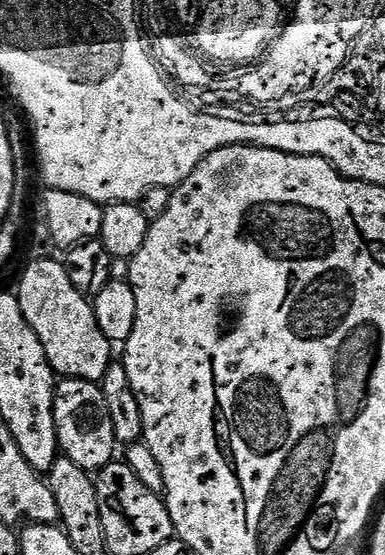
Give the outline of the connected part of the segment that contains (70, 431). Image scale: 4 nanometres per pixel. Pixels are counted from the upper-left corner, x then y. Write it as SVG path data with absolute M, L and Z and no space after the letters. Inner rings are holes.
M60 379L55 386L53 410L62 455L92 474L116 459L117 441L113 418L109 418L109 402L105 402L103 389L96 381Z

